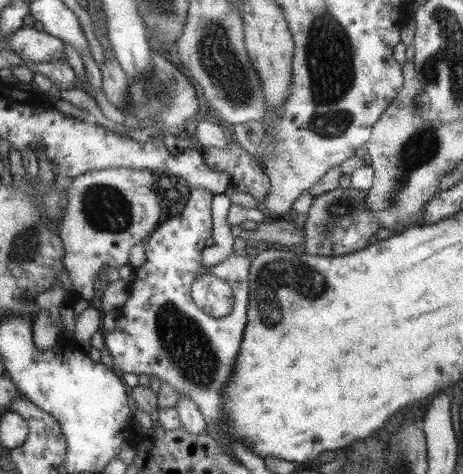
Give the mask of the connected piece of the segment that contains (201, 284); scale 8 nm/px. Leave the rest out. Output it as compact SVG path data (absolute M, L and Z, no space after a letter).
M202 273L195 278L191 296L195 304L208 316L221 319L232 312L234 294L230 284L210 273Z

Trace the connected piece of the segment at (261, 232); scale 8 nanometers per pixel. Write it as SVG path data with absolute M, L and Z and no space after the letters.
M270 220L259 223L259 227L252 231L241 228L240 225L231 225L232 237L246 240L248 244L254 245L259 240L268 244L279 244L288 246L305 242L305 224L297 225L296 220Z

